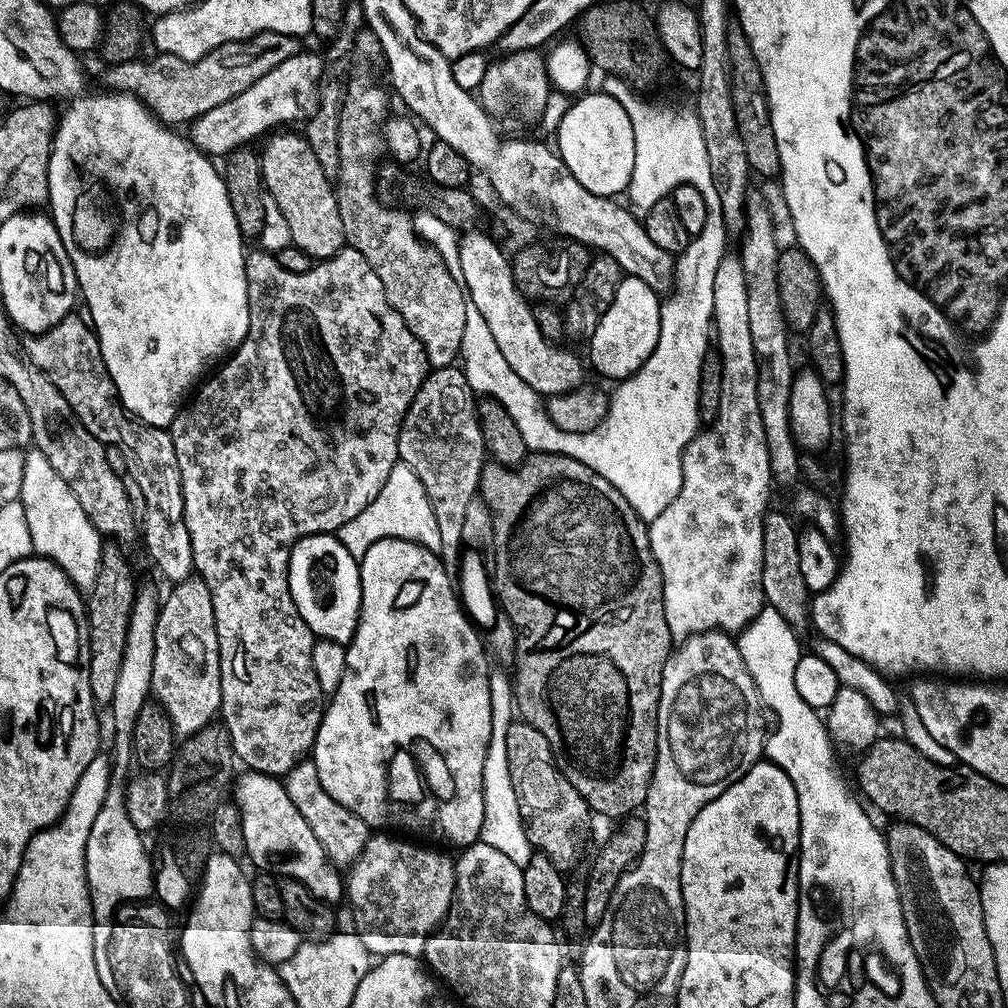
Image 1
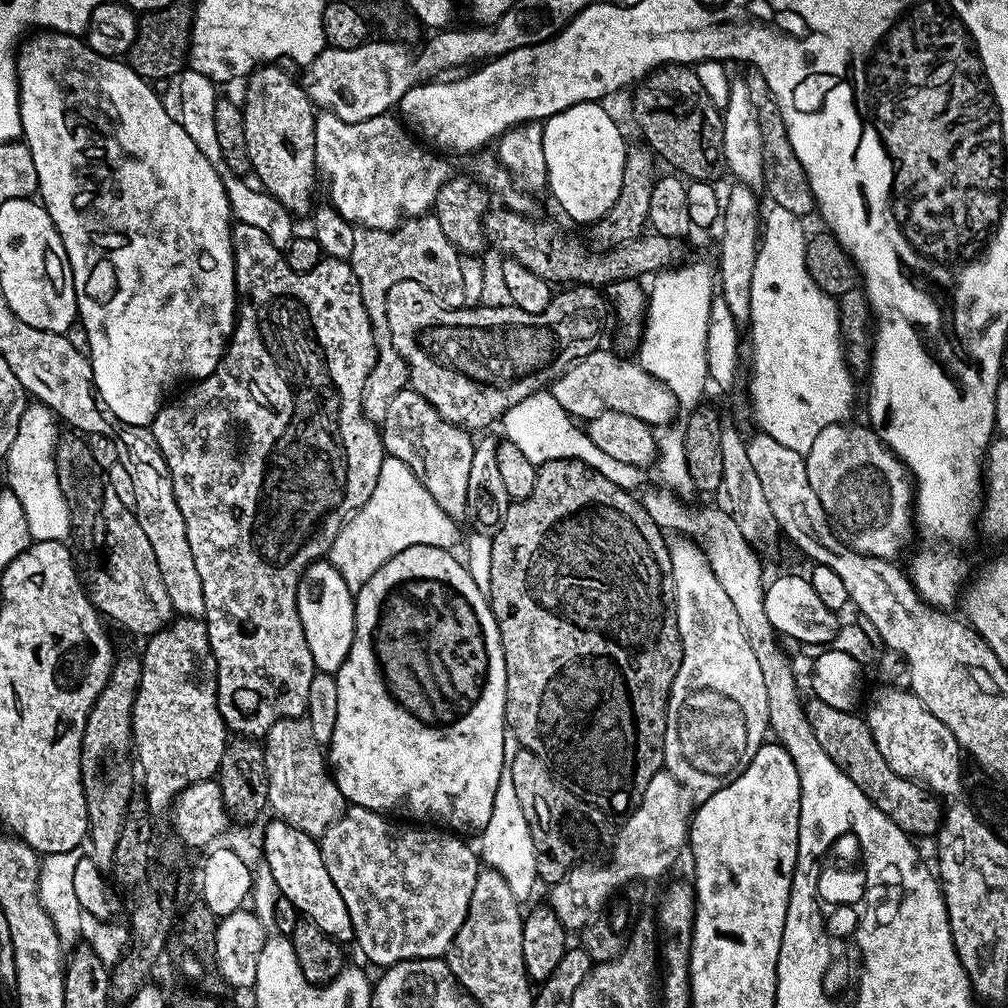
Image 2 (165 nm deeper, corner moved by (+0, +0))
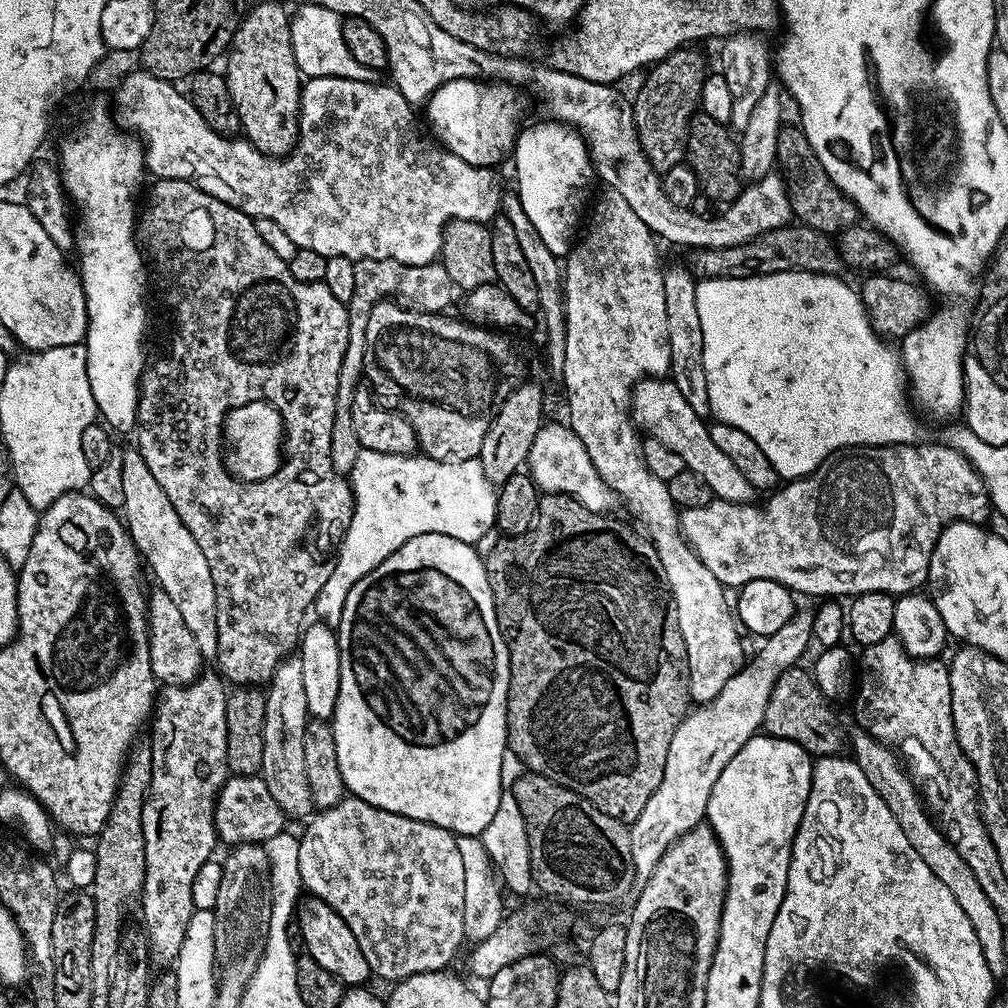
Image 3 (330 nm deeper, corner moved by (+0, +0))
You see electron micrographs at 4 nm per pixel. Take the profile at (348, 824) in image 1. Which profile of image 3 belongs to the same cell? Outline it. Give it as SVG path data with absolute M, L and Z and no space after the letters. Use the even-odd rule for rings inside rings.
M299 655L287 656L280 661L266 685L266 726L262 742L262 766L266 786L274 794L274 802L282 806L285 817L313 815L314 805L310 794L310 781L306 778L306 742L304 727L309 722L306 706L306 685L302 679L302 662Z

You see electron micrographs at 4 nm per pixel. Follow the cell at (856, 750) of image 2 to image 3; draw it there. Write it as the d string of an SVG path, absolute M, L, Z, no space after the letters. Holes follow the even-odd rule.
M804 666L787 668L770 694L763 731L802 746L802 750L806 750L813 758L835 756L841 751L840 732L832 725L832 712L828 708L831 708L829 701L824 699L816 685L815 675L809 669L807 672Z

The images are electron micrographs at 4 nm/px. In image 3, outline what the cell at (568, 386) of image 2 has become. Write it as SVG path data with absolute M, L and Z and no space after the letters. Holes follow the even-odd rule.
M671 379L641 380L632 393L630 415L645 433L648 431L647 435L651 439L662 442L662 446L670 446L670 450L682 458L685 469L702 478L706 486L710 486L715 499L728 500L731 504L747 504L757 499L757 489L746 482L742 470L738 470L738 466L734 466L734 462L730 462L730 458L726 458L726 454L714 446L714 438L710 438L710 427L707 423L704 424L705 417L696 412L694 406L686 402L686 398L682 398L682 390L678 390Z

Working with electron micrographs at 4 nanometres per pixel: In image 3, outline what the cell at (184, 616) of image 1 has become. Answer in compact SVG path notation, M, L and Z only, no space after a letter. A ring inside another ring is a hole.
M205 671L197 676L193 684L183 686L168 686L159 693L158 699L154 704L154 719L152 724L152 781L148 791L148 801L142 810L142 834L144 835L144 849L146 850L146 870L144 871L144 889L141 890L138 897L138 905L144 911L143 931L148 933L148 947L150 949L150 960L153 965L168 964L175 965L178 958L178 950L182 950L182 938L186 938L186 926L190 926L192 913L197 911L198 904L198 884L202 866L208 860L213 859L215 848L218 848L218 837L216 834L216 799L220 793L220 787L228 781L229 771L226 762L226 702L228 701L228 692L223 679L215 671Z

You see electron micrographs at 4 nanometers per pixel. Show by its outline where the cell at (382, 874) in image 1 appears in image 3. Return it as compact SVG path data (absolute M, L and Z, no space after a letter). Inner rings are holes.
M345 798L336 803L333 808L317 811L307 821L308 824L298 836L296 851L298 852L298 870L300 871L300 884L308 887L311 895L322 902L326 902L354 930L354 938L358 938L358 946L362 946L362 954L366 958L369 969L376 972L384 980L399 982L410 978L414 974L423 972L439 972L449 967L448 963L456 956L460 943L465 943L463 932L463 911L465 909L465 867L462 866L461 851L453 833L446 831L442 826L434 826L430 822L422 822L414 818L406 818L402 814L394 814L390 810L382 810L370 806L366 802L355 798Z

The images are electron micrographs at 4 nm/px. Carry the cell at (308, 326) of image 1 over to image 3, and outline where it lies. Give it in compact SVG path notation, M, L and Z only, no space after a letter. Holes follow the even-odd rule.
M185 180L155 181L152 193L148 196L148 205L143 205L138 216L138 240L146 253L147 259L156 267L160 275L160 284L164 287L164 300L173 308L172 320L176 323L176 333L172 336L172 356L160 356L145 367L140 377L140 401L136 411L134 429L135 447L142 454L143 461L158 481L158 486L166 490L166 498L178 510L178 518L194 534L194 542L202 546L202 554L206 557L206 566L210 566L210 578L214 578L214 594L216 595L216 617L218 618L218 650L215 663L220 664L218 672L232 686L264 686L271 680L280 661L297 651L305 627L304 615L315 605L322 586L326 586L326 578L330 578L330 570L336 565L336 554L344 541L344 532L350 526L352 517L351 483L341 473L336 472L331 464L331 430L334 427L335 398L338 394L338 382L342 370L342 358L348 349L350 322L348 321L348 305L338 302L334 294L321 282L303 284L290 274L288 262L278 256L262 240L256 229L256 221L242 210L206 194L198 186ZM265 400L280 411L284 419L283 460L279 470L270 478L260 481L237 480L226 469L224 454L221 450L223 441L224 419L232 408L243 403Z

